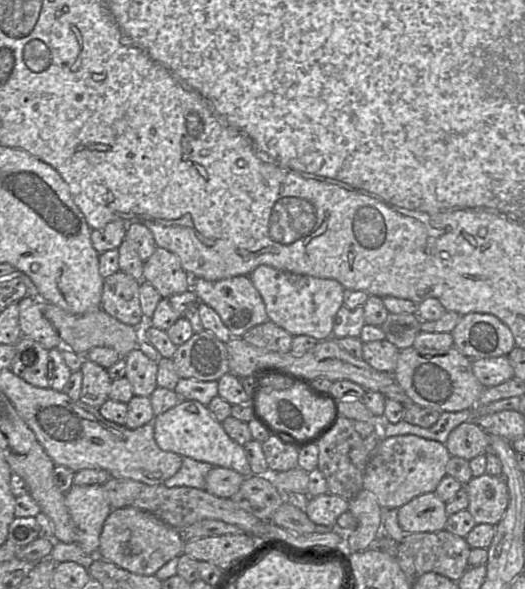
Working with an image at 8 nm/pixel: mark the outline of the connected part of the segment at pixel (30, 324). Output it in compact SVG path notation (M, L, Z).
M26 296L17 304L23 337L39 342L47 350L62 346L57 331L42 312L40 298Z

